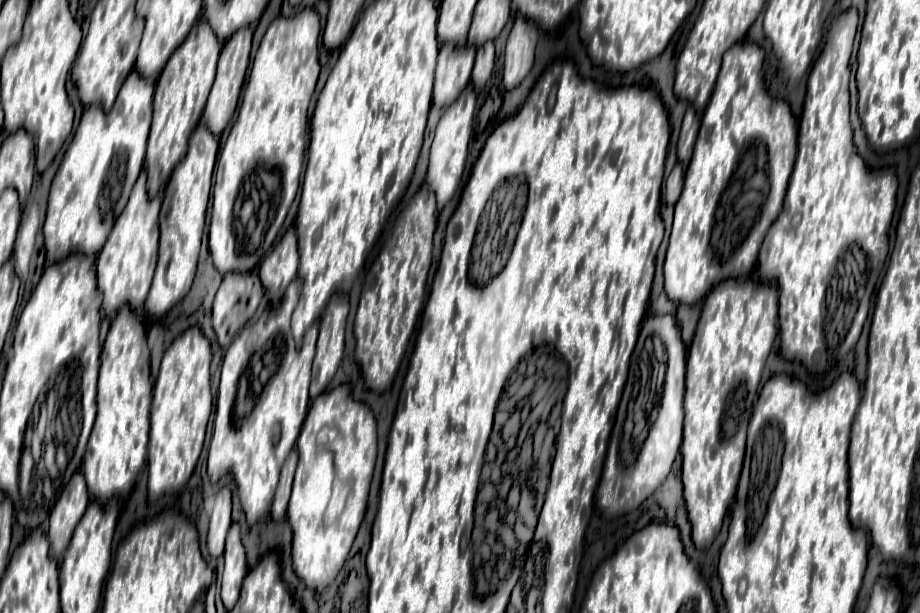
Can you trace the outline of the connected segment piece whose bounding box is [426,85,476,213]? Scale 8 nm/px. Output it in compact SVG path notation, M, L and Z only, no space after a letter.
M468 85L464 89L464 93L460 95L460 99L444 111L444 115L436 127L436 135L434 135L434 141L430 147L430 163L428 163L426 183L436 195L438 213L452 201L452 197L456 195L456 191L460 187L460 181L462 181L462 175L466 169L466 159L468 159L468 143L472 137L474 111L476 111L476 93L474 93L472 85Z

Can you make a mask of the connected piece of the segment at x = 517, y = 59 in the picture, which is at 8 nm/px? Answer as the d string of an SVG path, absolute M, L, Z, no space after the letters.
M516 19L506 45L504 63L504 87L512 91L518 87L534 67L534 51L538 43L538 29L532 21Z

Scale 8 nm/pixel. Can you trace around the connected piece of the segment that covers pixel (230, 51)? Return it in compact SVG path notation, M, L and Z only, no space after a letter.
M244 27L240 31L236 31L224 45L222 53L220 53L220 61L218 61L218 73L216 73L216 81L214 87L210 91L206 109L204 109L204 123L208 127L208 131L212 131L212 135L220 137L224 133L224 129L230 125L236 107L238 107L238 99L240 99L240 91L244 85L244 77L246 77L246 69L248 69L248 61L250 61L250 49L252 49L252 35L254 29L252 27Z

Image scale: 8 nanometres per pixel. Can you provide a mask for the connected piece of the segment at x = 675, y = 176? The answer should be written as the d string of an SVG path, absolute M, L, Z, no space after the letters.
M678 163L666 181L666 203L668 205L676 205L676 201L680 199L680 193L682 193L682 185L684 185L684 169Z

